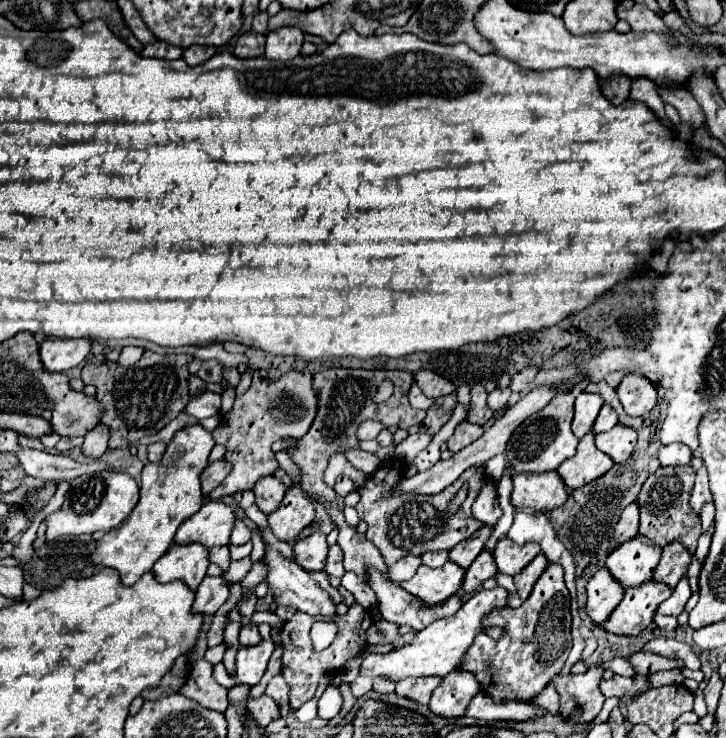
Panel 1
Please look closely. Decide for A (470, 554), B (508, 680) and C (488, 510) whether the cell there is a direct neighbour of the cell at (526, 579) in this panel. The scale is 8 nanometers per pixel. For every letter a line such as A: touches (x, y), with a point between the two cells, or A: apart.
A: apart
B: touches (535, 583)
C: apart

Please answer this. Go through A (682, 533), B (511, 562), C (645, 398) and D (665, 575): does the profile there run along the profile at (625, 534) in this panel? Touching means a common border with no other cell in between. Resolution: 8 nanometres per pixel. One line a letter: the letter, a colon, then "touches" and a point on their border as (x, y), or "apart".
A: touches (639, 517)
B: apart
C: apart
D: apart

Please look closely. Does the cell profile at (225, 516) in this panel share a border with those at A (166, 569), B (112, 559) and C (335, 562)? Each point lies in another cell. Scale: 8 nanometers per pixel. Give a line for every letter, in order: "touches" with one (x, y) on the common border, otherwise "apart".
A: touches (192, 542)
B: touches (185, 519)
C: apart

